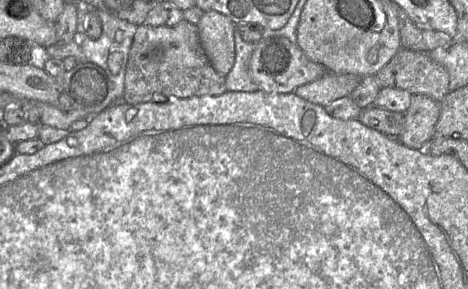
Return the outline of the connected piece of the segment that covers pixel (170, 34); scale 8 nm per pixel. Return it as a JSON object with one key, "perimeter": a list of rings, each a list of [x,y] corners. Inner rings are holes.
{"perimeter":[[[182,20],[172,27],[138,26],[126,65],[122,102],[165,102],[171,98],[218,96],[226,91],[225,77],[216,72],[207,58],[197,25]]]}

